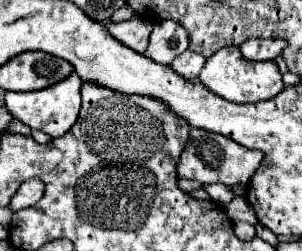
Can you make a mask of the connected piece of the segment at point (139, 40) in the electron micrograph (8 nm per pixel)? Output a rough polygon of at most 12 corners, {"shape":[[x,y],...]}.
{"shape":[[107,23],[109,33],[137,53],[149,47],[151,23]]}

